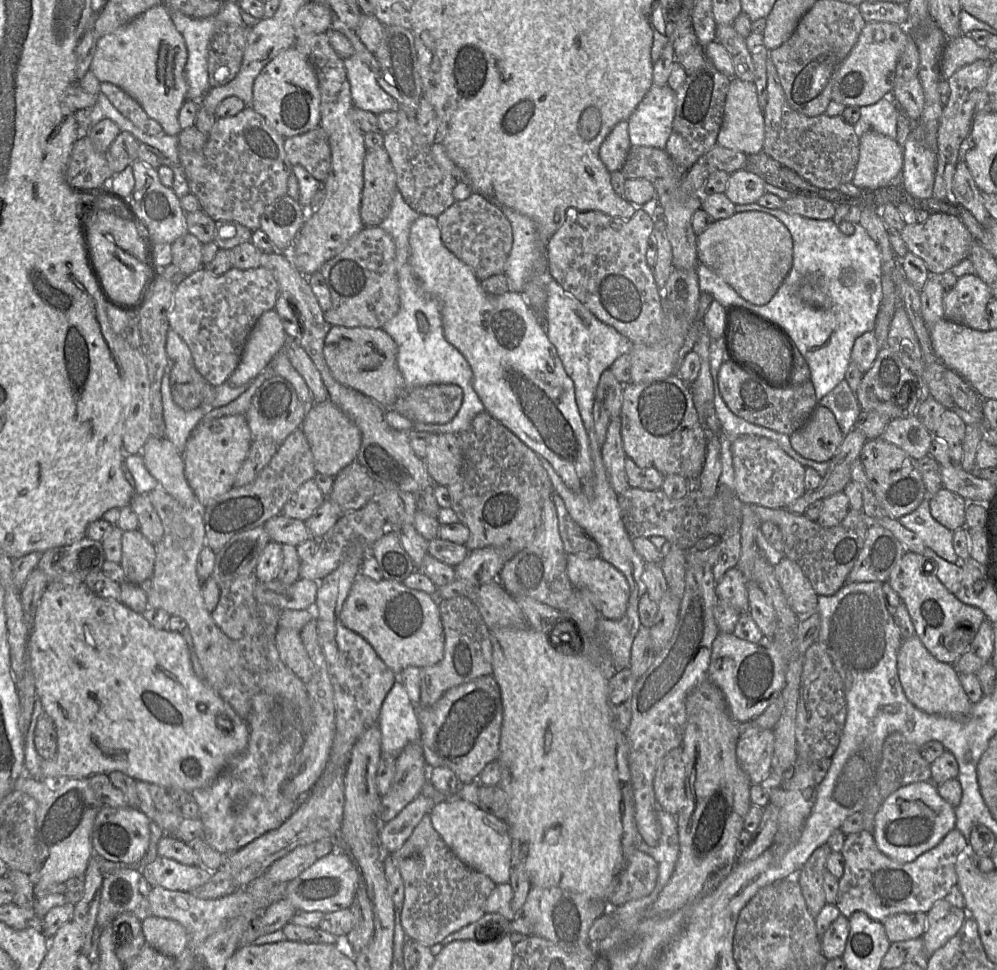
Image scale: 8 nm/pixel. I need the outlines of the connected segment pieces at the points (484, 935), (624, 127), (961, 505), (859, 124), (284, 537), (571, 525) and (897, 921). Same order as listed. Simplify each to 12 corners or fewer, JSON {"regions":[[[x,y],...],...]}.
{"regions":[[[499,913],[449,934],[443,946],[457,940],[499,941],[509,935],[510,921]],[[627,121],[602,142],[599,158],[621,171],[630,147]],[[944,486],[931,515],[952,531],[966,527],[968,501]],[[891,96],[860,106],[853,125],[896,139],[900,108]],[[283,514],[263,526],[270,540],[297,547],[313,539],[304,521]],[[553,493],[565,552],[599,557],[599,546],[573,521]],[[898,913],[883,927],[891,943],[921,938],[926,913]]]}

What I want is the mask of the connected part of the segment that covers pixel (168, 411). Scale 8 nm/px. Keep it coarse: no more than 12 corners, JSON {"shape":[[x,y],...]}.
{"shape":[[170,364],[162,378],[165,439],[183,456],[190,435],[212,409],[175,404]]}

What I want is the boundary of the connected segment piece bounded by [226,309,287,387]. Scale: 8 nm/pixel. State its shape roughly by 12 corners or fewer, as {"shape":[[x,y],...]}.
{"shape":[[276,310],[250,331],[240,362],[226,382],[250,384],[283,350]]}

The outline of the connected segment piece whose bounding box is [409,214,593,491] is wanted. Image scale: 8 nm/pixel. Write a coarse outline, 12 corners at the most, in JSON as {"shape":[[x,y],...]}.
{"shape":[[412,223],[409,258],[485,411],[568,488],[593,472],[573,381],[521,293]]}

